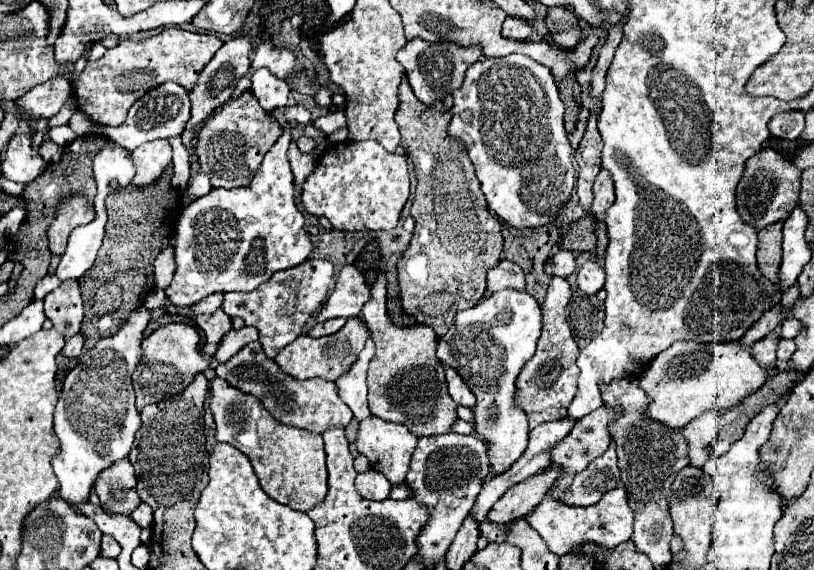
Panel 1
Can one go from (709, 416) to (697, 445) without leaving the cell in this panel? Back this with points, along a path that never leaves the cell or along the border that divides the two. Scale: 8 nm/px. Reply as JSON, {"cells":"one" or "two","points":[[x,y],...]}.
{"cells":"one","points":[[701,431]]}

